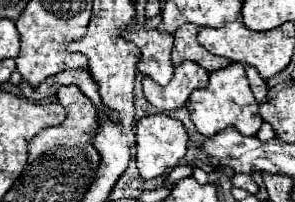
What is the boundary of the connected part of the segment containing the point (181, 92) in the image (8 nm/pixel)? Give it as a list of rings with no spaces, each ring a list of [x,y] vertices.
[[[184,60],[180,66],[176,66],[174,76],[166,86],[160,86],[150,76],[142,78],[144,96],[158,110],[172,110],[184,106],[190,92],[194,88],[204,88],[206,84],[208,84],[206,70],[200,64],[194,64],[192,60]]]

